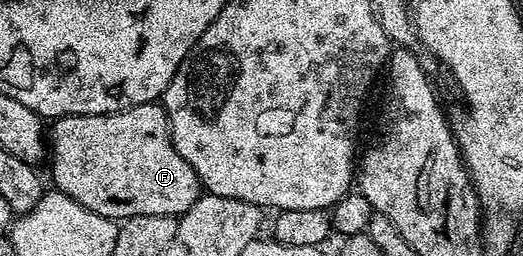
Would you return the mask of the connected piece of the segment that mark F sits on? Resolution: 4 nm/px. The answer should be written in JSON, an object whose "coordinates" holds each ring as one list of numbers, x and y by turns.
{"coordinates":[[162,102,142,103,133,105,124,111,114,111,108,115,66,115,60,119,54,120,49,127,49,164,51,163,51,179,54,190,65,193,71,200,77,201,85,209,97,213,106,219,122,221,133,217,134,215,174,215,176,217,185,214,186,211,199,199,201,194,201,184,197,173,177,153,177,149,171,140,171,130,167,120,167,111,163,108]]}

